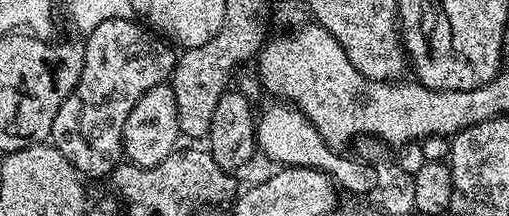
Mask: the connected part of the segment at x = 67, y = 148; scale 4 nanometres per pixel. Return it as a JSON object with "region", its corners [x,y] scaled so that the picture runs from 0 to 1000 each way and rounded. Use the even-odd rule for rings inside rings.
{"region":[[[265,88],[200,102],[193,139],[171,153],[163,208],[167,287],[161,296],[159,356],[108,532],[98,662],[147,769],[159,819],[212,824],[244,718],[244,588],[248,546],[255,546],[255,509],[263,509],[271,454],[279,454],[287,417],[324,384],[336,356],[350,259],[344,236],[338,245],[342,222],[336,199],[324,194]]]}

